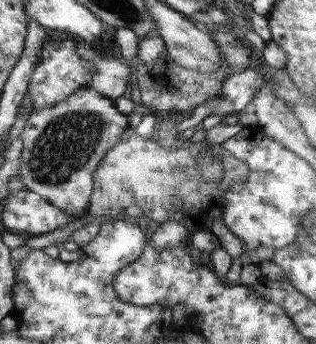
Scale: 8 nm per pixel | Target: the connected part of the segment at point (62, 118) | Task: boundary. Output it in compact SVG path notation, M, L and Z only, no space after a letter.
M90 85L53 107L35 109L21 135L24 150L20 176L25 189L46 197L75 219L87 216L96 169L129 127L128 115Z

